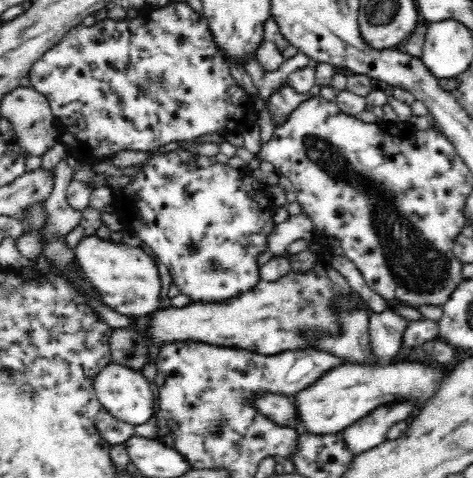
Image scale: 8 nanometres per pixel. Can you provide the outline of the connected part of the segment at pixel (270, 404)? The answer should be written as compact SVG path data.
M264 394L254 400L254 405L276 425L284 426L293 432L299 431L297 422L296 405L293 398L281 394Z

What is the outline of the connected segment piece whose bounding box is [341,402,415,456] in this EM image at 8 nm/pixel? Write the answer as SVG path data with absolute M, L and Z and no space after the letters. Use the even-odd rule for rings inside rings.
M400 402L390 403L373 410L367 417L353 422L347 429L342 430L342 443L350 455L360 455L376 448L387 440L387 432L398 421L404 420L415 404Z

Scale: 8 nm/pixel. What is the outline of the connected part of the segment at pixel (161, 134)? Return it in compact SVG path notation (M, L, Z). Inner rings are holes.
M169 2L166 6L160 6L156 9L156 14L146 22L140 22L139 17L130 20L121 21L105 20L98 21L94 26L84 27L83 25L72 28L56 46L47 50L30 67L28 77L31 85L38 90L49 101L52 112L55 117L55 126L57 127L58 139L65 144L69 154L75 156L81 162L93 162L98 157L110 158L114 153L120 150L135 150L136 152L155 153L162 146L170 142L192 141L206 134L216 134L226 131L226 126L240 124L241 130L245 129L250 123L254 122L259 113L254 107L254 98L247 94L242 86L232 77L228 65L222 57L221 50L216 46L213 40L209 23L205 20L202 13L194 13L190 6L184 2Z

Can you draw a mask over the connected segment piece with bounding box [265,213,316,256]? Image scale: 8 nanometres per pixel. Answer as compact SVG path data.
M305 214L288 215L286 220L276 226L266 236L266 250L274 256L284 255L286 246L295 240L307 240L312 237L316 228Z

